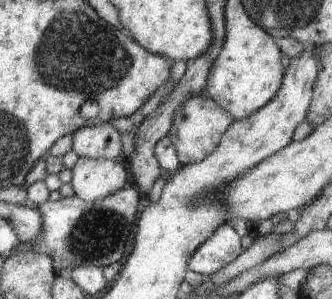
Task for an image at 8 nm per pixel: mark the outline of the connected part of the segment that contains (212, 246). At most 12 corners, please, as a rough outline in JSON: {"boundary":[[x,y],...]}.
{"boundary":[[223,223],[190,257],[212,276],[241,256],[242,237]]}

